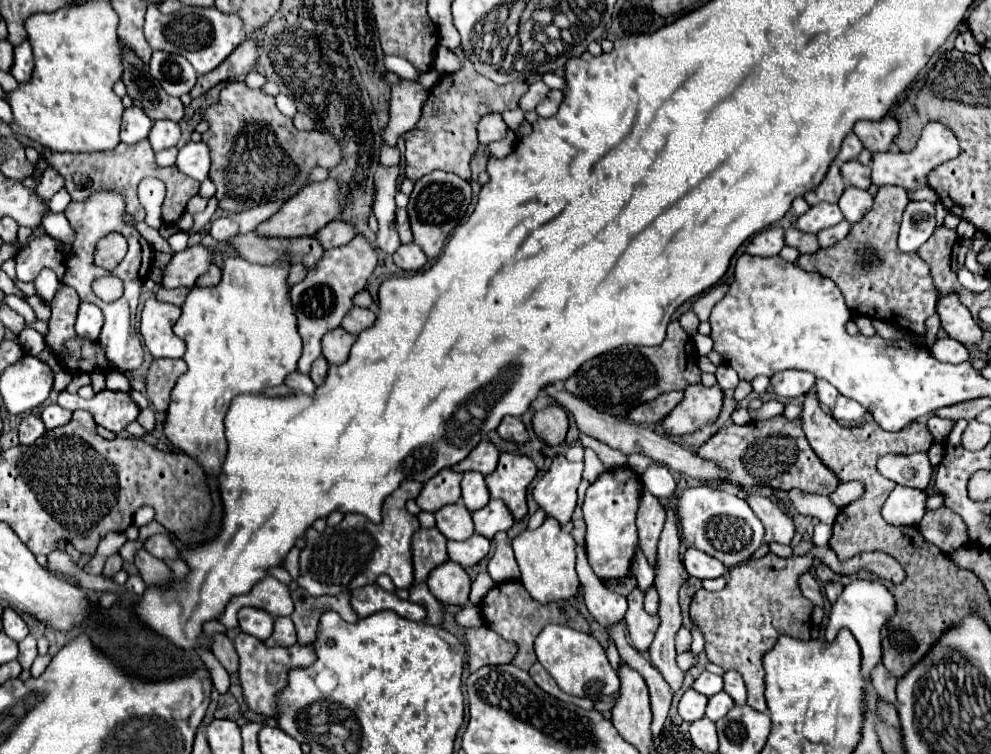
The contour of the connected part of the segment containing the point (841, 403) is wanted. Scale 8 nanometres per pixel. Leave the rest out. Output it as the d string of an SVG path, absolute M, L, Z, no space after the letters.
M840 396L838 400L836 400L836 408L834 408L834 412L832 412L832 416L836 418L836 420L860 420L860 418L864 418L868 414L868 410L864 408L864 406L860 406L858 402L854 402L854 400L848 400L848 398L844 398L844 396Z

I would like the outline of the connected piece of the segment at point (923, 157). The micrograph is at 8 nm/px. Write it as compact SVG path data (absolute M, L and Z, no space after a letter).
M938 122L926 124L926 128L922 130L922 136L916 144L916 148L912 152L878 152L872 156L872 184L876 186L886 186L886 184L894 184L894 186L902 186L904 190L918 190L926 186L926 174L936 168L942 162L948 162L952 158L958 156L958 140L956 136Z

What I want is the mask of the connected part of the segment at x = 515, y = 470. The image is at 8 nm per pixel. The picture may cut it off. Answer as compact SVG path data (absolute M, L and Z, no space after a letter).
M504 452L500 454L498 468L486 476L486 486L490 496L502 500L512 512L514 520L522 520L528 512L526 508L526 488L536 476L536 464L522 454Z

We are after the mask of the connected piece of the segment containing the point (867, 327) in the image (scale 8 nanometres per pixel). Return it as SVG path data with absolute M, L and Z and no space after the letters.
M857 314L854 316L854 322L859 328L861 334L865 336L873 336L876 334L876 330L872 325L872 318L868 316L864 316L861 314Z

